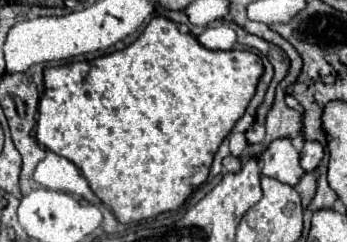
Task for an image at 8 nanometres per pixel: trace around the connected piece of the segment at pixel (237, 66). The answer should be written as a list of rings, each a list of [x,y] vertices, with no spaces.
[[[154,17],[144,27],[140,37],[130,47],[126,47],[122,51],[96,57],[90,63],[76,61],[76,63],[66,63],[66,65],[60,65],[60,67],[46,67],[44,69],[44,85],[46,85],[46,89],[44,89],[44,95],[40,99],[40,107],[38,107],[36,139],[48,151],[52,151],[56,155],[62,155],[62,157],[72,161],[82,171],[82,175],[88,179],[90,189],[94,191],[94,195],[104,205],[108,205],[112,209],[112,213],[116,215],[116,219],[120,223],[150,219],[150,217],[156,217],[160,213],[181,208],[192,194],[192,191],[195,191],[200,186],[200,183],[204,183],[207,180],[214,153],[218,151],[220,143],[230,133],[234,123],[244,115],[246,105],[248,105],[248,101],[254,95],[254,89],[256,89],[256,83],[258,83],[260,75],[262,75],[262,59],[256,53],[252,53],[252,51],[247,49],[232,49],[232,51],[210,51],[210,49],[204,49],[196,41],[194,35],[180,33],[178,27],[170,19]]]

